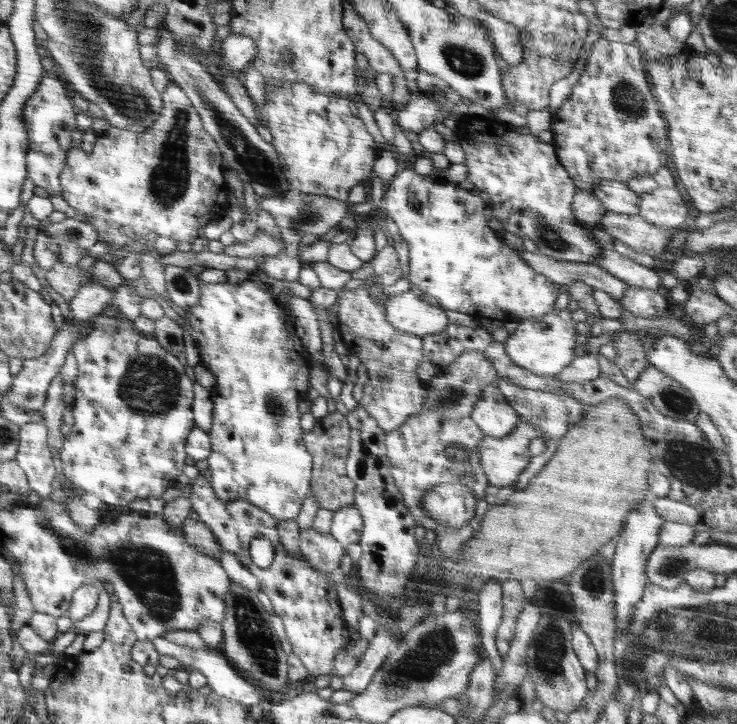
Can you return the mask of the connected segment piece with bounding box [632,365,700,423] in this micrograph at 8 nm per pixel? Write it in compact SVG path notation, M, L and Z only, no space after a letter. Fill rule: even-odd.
M650 365L632 383L632 389L648 399L664 416L694 423L700 408L679 384Z

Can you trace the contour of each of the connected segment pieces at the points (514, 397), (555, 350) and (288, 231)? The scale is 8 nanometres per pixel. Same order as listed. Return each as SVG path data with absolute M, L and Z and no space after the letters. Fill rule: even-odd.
M498 377L496 382L500 393L518 413L519 418L540 427L540 432L548 435L550 439L554 439L556 442L559 442L560 437L563 437L568 429L583 417L585 408L582 407L582 404L561 391L540 391L523 388L522 386L516 386L504 377Z
M556 312L519 321L516 330L503 343L506 354L516 365L536 375L556 375L568 366L576 354L576 329L571 321L560 319Z
M294 189L283 196L260 197L258 201L260 201L260 207L268 211L278 223L283 240L287 245L286 253L298 249L299 243L306 234L316 234L320 237L326 232L330 232L334 226L342 223L349 216L348 206L338 198L304 194Z

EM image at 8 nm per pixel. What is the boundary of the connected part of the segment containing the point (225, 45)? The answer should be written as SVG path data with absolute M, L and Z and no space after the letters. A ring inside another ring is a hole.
M234 33L218 43L221 65L230 66L235 72L245 68L250 60L256 58L258 47L252 37Z

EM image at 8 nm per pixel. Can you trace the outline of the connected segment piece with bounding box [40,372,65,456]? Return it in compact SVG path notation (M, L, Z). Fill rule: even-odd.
M58 372L56 378L50 383L47 400L40 410L42 420L47 426L47 444L54 456L60 452L62 442L65 441L64 434L60 432L65 414L64 402L62 402L62 381L64 378L60 378L60 372Z

